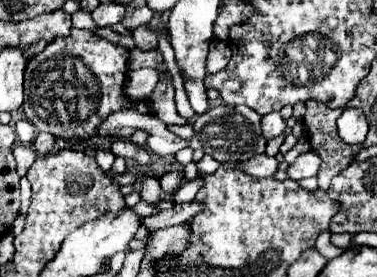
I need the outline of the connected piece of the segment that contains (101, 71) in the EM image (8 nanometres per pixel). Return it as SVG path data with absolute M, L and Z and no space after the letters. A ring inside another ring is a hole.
M73 27L69 37L57 37L45 53L35 55L27 63L23 113L39 131L55 137L93 137L95 127L105 119L105 113L109 115L113 109L135 107L137 111L149 113L145 101L133 103L125 97L123 85L127 71L127 49L95 37L89 29Z

